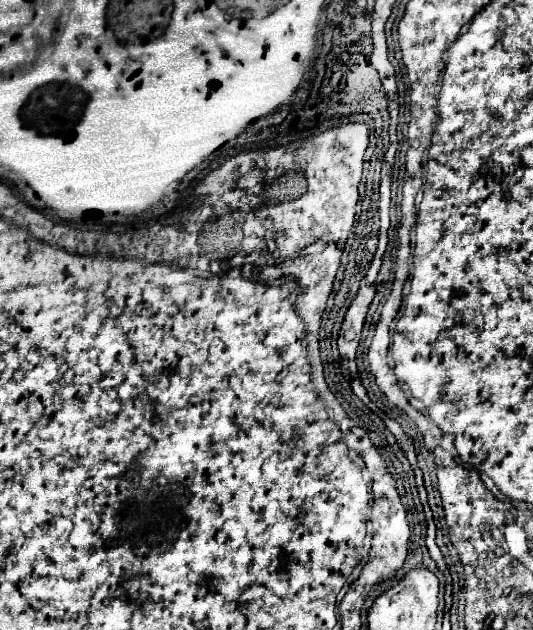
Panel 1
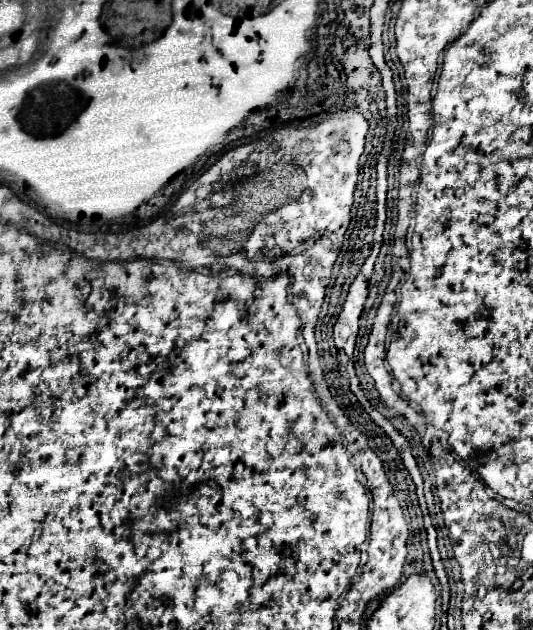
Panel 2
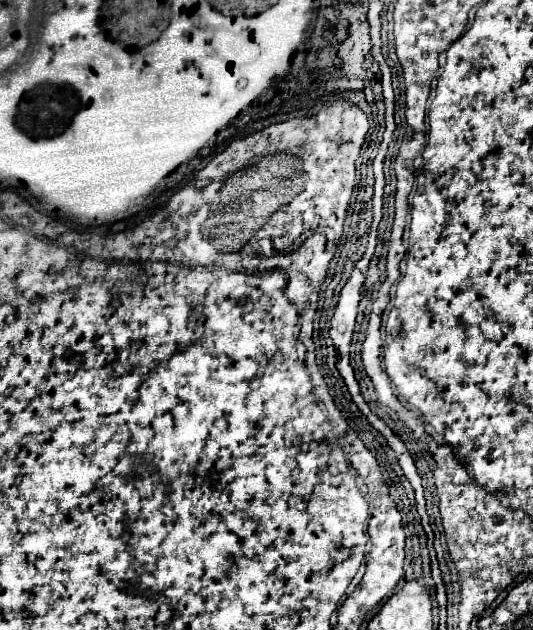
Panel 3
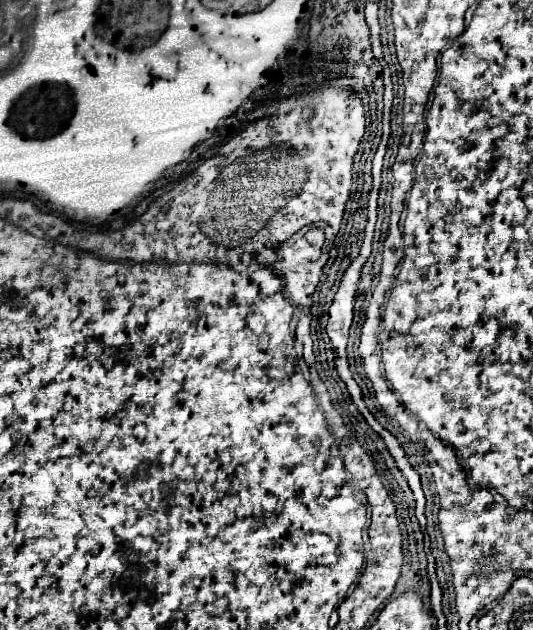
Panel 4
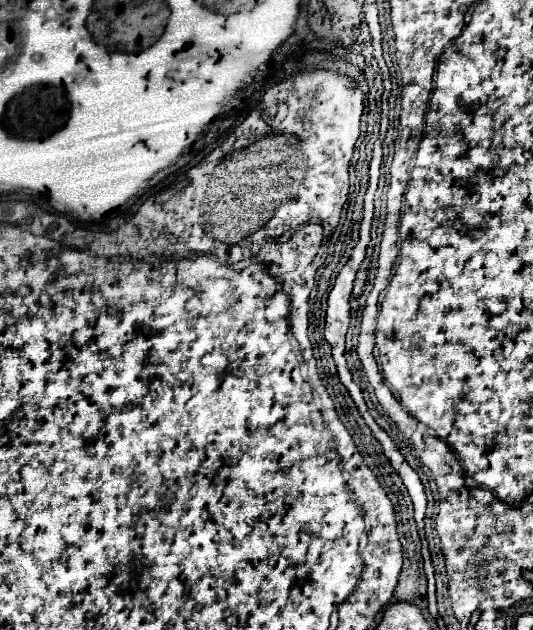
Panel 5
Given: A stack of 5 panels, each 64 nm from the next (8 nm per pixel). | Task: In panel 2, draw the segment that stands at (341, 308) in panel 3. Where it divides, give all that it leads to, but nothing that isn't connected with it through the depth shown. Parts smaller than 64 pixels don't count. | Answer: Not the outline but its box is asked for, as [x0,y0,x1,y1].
[334,234,382,358]

